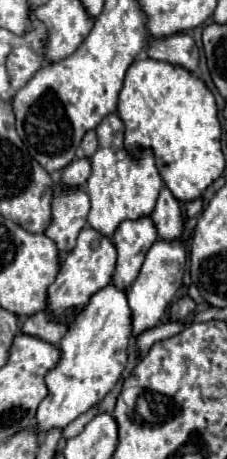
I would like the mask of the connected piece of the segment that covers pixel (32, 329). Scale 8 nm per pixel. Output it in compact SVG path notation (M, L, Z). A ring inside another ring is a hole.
M37 312L37 314L27 318L27 322L21 326L21 332L29 334L29 336L35 336L35 338L41 338L41 340L57 346L57 342L67 332L67 326L53 322L47 312Z

